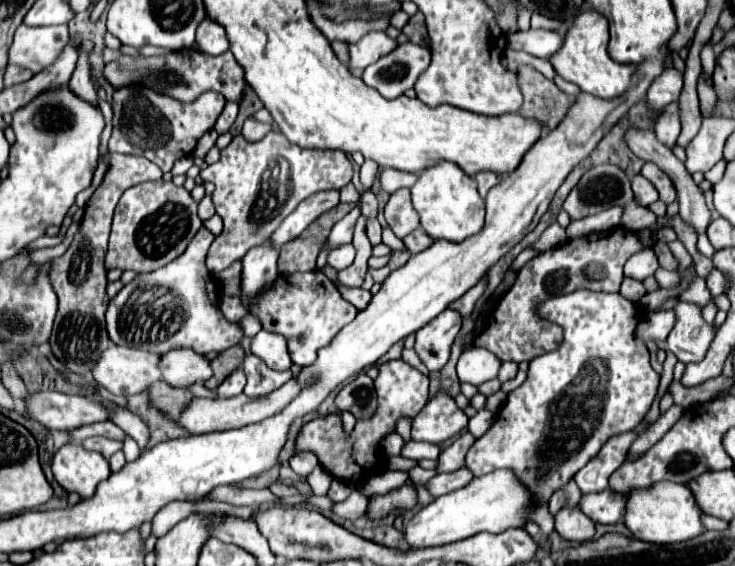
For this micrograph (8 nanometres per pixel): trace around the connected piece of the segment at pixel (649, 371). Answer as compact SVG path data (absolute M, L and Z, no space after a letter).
M578 290L566 296L548 298L538 304L538 310L540 316L546 316L546 320L564 328L564 342L558 350L542 354L530 362L528 378L508 394L506 404L496 412L494 426L468 450L466 466L474 476L488 474L496 468L512 468L516 476L536 492L538 500L548 502L552 492L586 466L608 438L628 432L642 422L656 396L660 376L650 366L646 342L634 336L642 310L622 294Z

